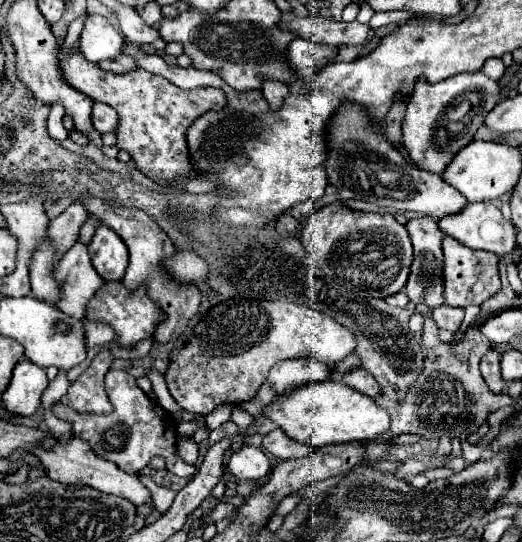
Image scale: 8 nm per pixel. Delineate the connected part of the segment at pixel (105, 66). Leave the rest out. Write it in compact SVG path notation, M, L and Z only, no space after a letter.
M117 54L115 58L103 60L103 62L99 62L97 66L99 66L101 70L107 70L107 72L119 72L119 74L123 74L123 72L135 68L135 66L133 66L133 60L129 60L129 56L125 56L125 54Z

